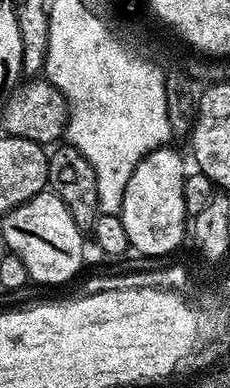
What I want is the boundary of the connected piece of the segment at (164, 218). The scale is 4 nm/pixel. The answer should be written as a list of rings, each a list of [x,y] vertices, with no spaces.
[[[162,146],[149,152],[139,166],[135,166],[127,181],[127,190],[123,190],[123,206],[119,213],[134,253],[165,256],[175,251],[181,239],[187,236],[187,213],[183,202],[186,175],[185,160],[173,146]]]

